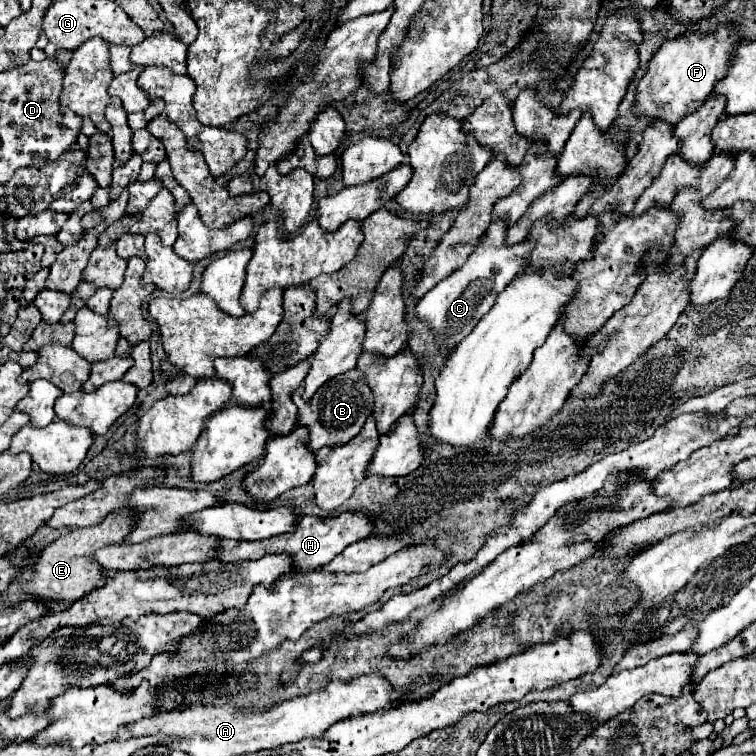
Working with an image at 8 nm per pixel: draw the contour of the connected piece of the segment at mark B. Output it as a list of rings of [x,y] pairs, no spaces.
[[[349,370],[341,376],[335,376],[333,380],[323,384],[309,402],[301,400],[301,388],[295,390],[291,398],[299,408],[297,426],[305,426],[309,430],[307,446],[311,452],[319,452],[325,446],[329,448],[345,446],[351,438],[355,438],[361,432],[365,420],[371,416],[373,410],[373,400],[371,400],[373,396],[369,396],[369,386],[365,384],[365,378],[357,370]]]

